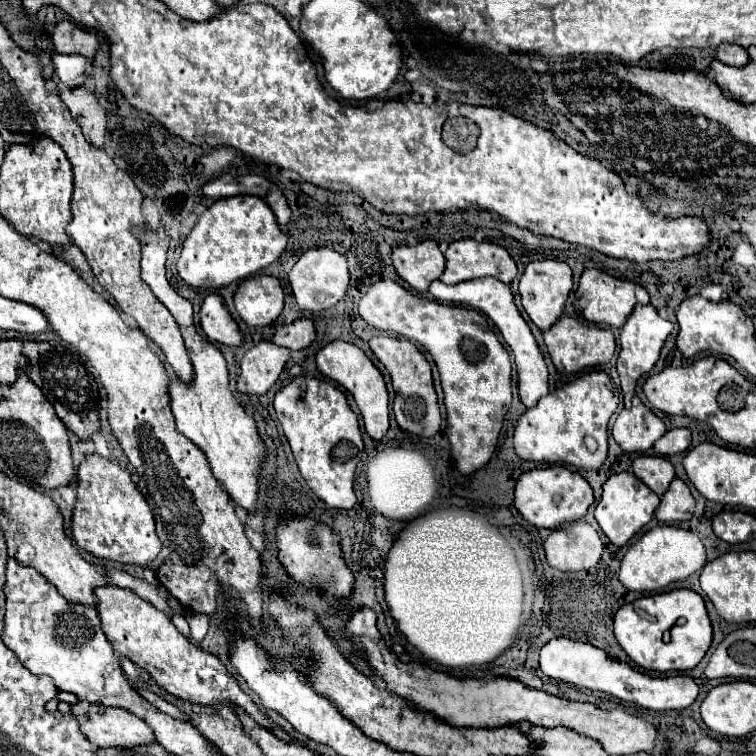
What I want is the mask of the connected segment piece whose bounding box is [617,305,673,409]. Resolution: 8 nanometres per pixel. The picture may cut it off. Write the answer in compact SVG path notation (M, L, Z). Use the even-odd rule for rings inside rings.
M637 305L633 313L629 315L627 323L621 329L621 351L617 357L617 371L621 377L621 389L625 397L625 407L631 407L631 397L635 395L635 385L641 375L653 369L653 365L659 359L661 347L667 339L667 335L673 331L673 323L667 319L661 319L659 313L651 305Z

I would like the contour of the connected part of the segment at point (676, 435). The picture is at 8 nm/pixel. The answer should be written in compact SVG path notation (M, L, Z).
M671 429L655 443L653 449L657 455L669 457L669 455L677 455L677 453L687 451L689 445L691 445L691 431L689 429Z

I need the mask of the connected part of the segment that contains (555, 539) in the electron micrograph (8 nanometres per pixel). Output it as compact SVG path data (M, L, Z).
M575 521L563 529L553 531L545 543L547 561L559 571L591 569L599 563L603 543L597 531L583 521Z

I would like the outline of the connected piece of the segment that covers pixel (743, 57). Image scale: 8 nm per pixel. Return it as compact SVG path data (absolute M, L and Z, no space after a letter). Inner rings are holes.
M723 43L721 47L717 47L715 59L719 59L725 65L733 65L733 67L745 67L749 63L747 51L743 47L729 45L729 43Z

